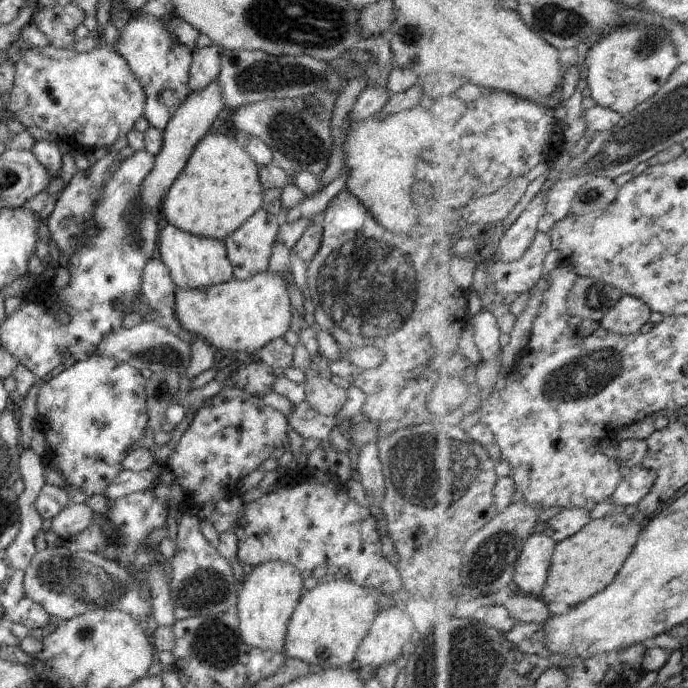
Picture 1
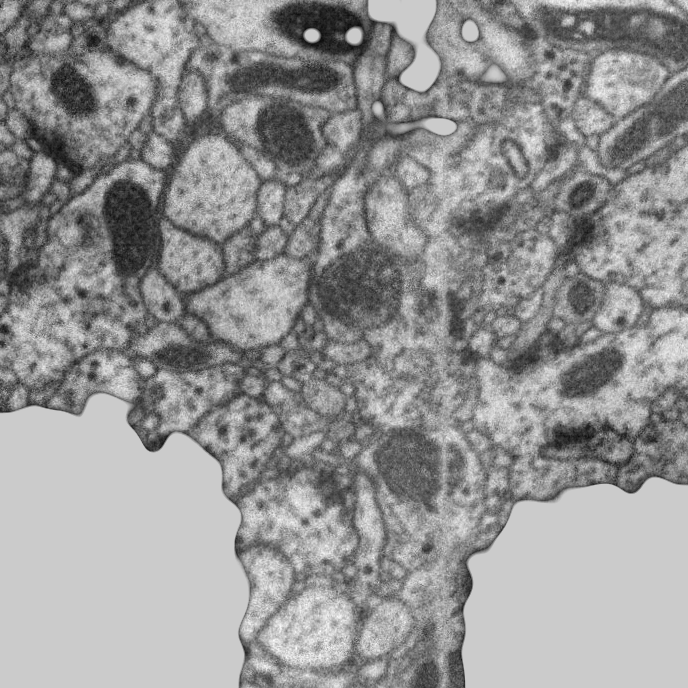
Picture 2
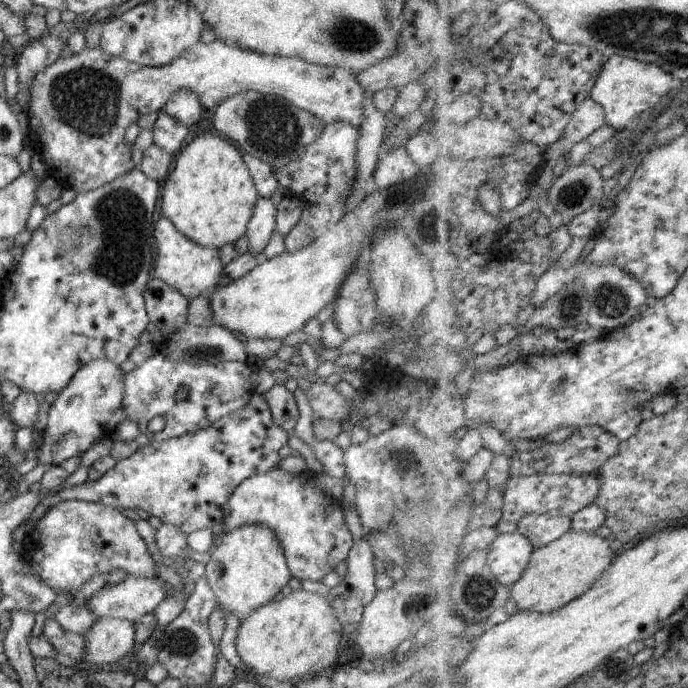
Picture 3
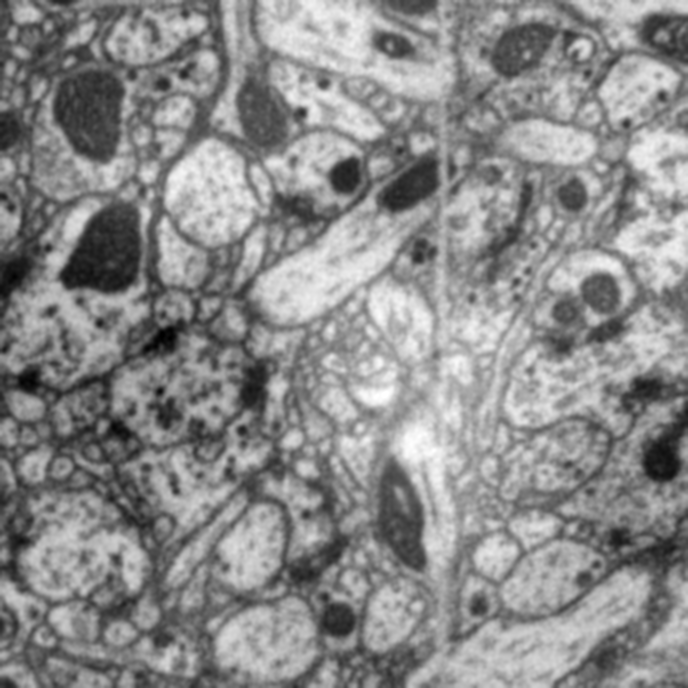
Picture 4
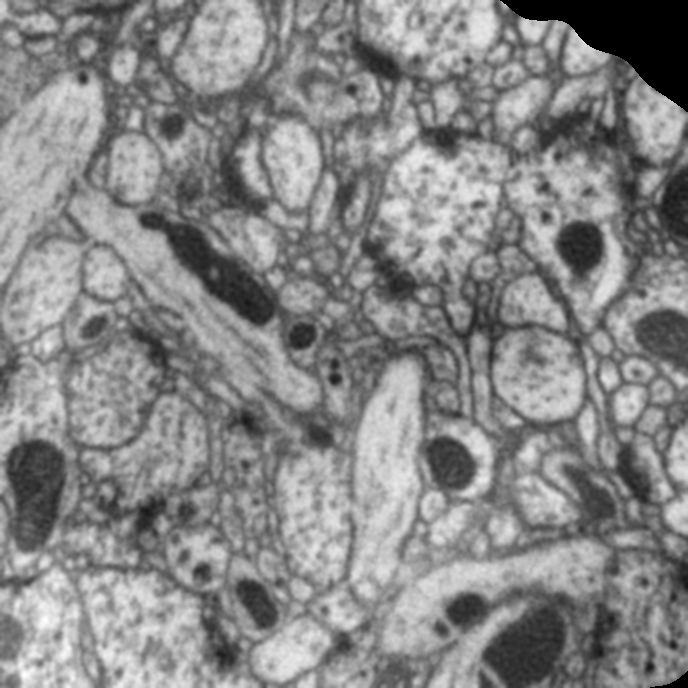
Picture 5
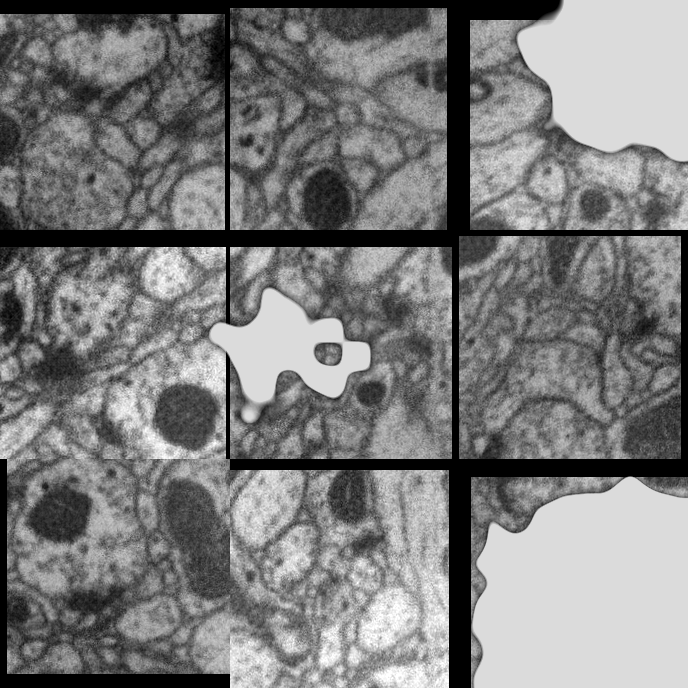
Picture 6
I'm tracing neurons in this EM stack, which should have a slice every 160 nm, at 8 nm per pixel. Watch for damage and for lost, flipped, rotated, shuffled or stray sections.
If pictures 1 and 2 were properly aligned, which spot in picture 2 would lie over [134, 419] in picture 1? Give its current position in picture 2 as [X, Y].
[134, 419]

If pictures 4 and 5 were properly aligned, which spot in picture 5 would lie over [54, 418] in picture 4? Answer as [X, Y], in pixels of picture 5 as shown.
[519, 101]

